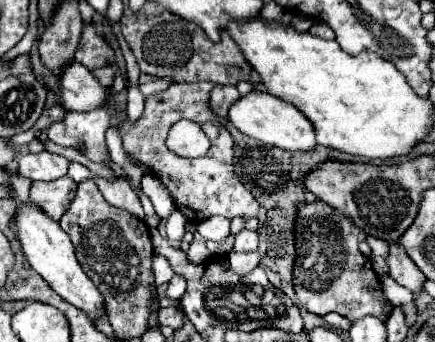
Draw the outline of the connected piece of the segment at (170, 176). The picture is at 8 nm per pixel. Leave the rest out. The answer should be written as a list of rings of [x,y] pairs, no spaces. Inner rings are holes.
[[[194,82],[194,84],[172,84],[168,90],[164,92],[158,92],[158,94],[152,94],[146,98],[146,108],[144,108],[144,116],[136,122],[136,124],[130,124],[126,122],[122,128],[120,128],[120,134],[122,134],[122,140],[124,140],[124,148],[128,154],[136,156],[138,160],[142,160],[152,174],[156,174],[168,188],[168,192],[172,194],[174,198],[174,204],[176,208],[188,216],[190,222],[198,224],[210,216],[226,216],[226,218],[234,218],[234,216],[244,216],[244,218],[252,218],[256,216],[258,212],[258,202],[256,198],[244,188],[244,184],[238,180],[238,176],[234,174],[234,140],[230,136],[230,132],[226,130],[226,126],[222,122],[216,120],[212,108],[210,108],[210,90],[212,90],[214,82]],[[178,120],[192,120],[196,124],[200,124],[200,128],[206,132],[206,136],[210,138],[210,150],[206,152],[206,156],[202,158],[182,158],[174,152],[168,150],[166,146],[166,136],[172,128],[172,124],[176,124]]]

